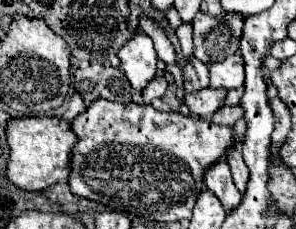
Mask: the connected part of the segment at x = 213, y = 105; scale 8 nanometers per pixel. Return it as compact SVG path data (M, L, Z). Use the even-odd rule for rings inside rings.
M203 88L191 94L183 96L183 104L187 104L191 116L211 116L223 106L223 100L227 96L227 90L213 90L213 88Z

